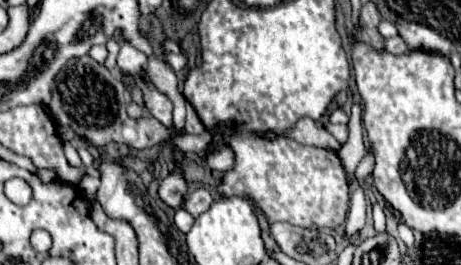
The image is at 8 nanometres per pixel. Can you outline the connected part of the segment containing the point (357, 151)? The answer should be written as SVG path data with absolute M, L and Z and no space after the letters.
M353 102L353 112L349 118L349 140L341 146L339 158L349 174L349 182L353 182L353 172L361 158L365 156L365 144L363 144L363 124L361 124L361 106Z

